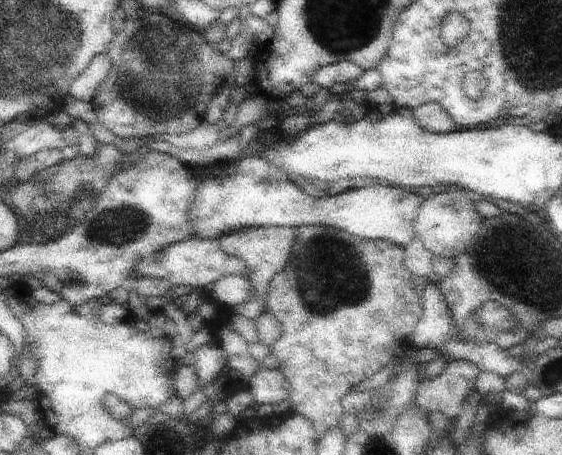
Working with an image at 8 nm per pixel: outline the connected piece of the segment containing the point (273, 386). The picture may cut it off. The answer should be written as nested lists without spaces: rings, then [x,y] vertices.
[[[265,366],[257,368],[249,382],[249,394],[253,396],[255,404],[279,404],[289,400],[289,384],[281,376],[279,370],[269,370]]]

